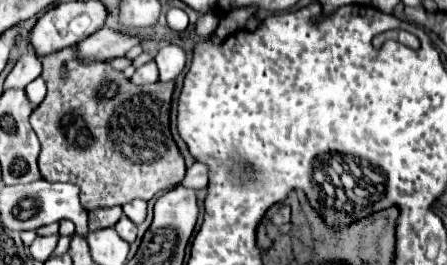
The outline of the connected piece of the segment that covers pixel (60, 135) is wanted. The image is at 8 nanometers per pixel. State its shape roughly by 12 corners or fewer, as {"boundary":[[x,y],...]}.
{"boundary":[[75,46],[33,110],[45,180],[87,210],[181,184],[175,82]]}

